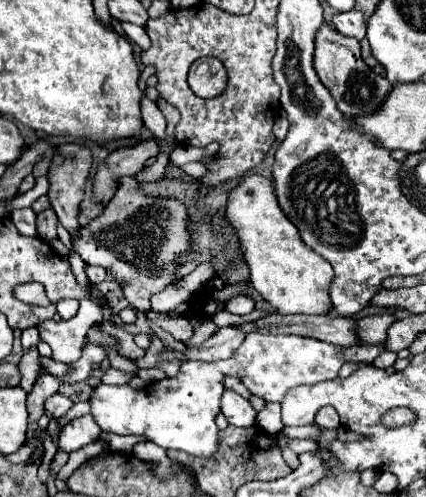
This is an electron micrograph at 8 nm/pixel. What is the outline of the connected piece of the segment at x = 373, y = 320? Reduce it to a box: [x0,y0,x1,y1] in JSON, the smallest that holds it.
[356,307,396,345]

